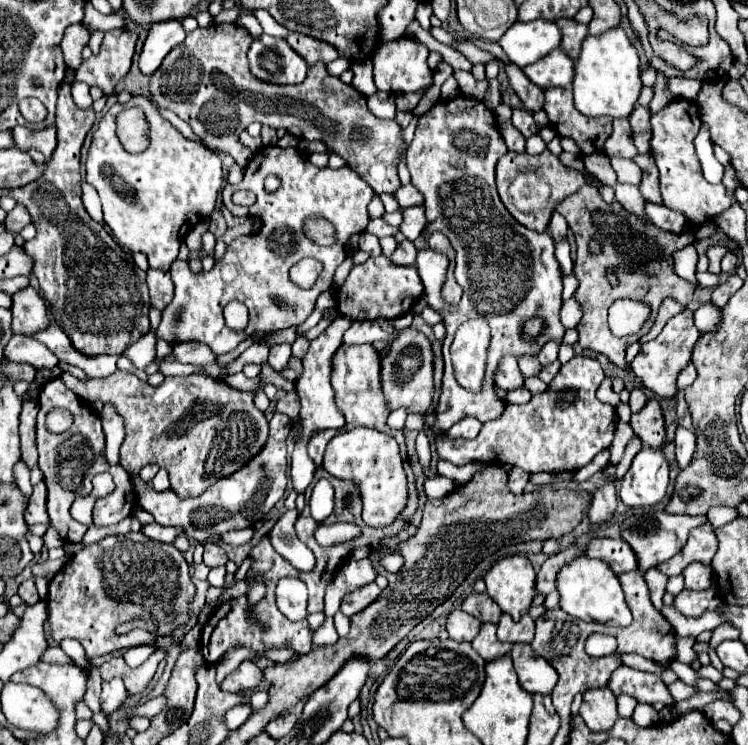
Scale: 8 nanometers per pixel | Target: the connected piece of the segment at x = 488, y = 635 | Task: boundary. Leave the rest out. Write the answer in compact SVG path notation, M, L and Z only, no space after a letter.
M483 623L481 625L481 631L477 633L477 637L471 641L473 649L485 659L485 661L491 661L491 659L497 659L505 653L511 651L511 645L509 643L501 643L495 635L495 625L493 623Z

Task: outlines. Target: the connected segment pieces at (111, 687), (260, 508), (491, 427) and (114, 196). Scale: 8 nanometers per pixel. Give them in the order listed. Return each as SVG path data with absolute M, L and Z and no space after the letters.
M113 679L113 681L105 681L103 683L103 693L101 693L101 711L117 711L123 701L127 699L127 691L121 679Z
M275 413L269 421L269 439L265 447L239 471L233 475L227 475L225 479L219 479L213 487L209 487L203 495L195 499L179 499L171 489L167 491L155 491L151 483L143 483L139 475L133 477L133 487L137 493L137 499L145 511L149 511L157 523L161 525L173 525L181 529L185 535L197 539L203 543L213 533L227 533L235 529L245 529L261 521L271 507L283 497L285 485L287 485L287 435L289 435L291 423L289 417L283 413Z
M575 355L561 365L559 373L541 395L533 395L525 405L505 405L503 415L487 421L475 439L443 441L445 438L436 433L437 455L453 465L467 465L471 461L497 467L513 465L527 473L581 469L599 451L611 445L619 423L615 407L605 405L595 397L604 378L605 373L597 359Z
M133 95L131 101L125 105L141 105L141 109L145 111L147 121L151 125L151 133L149 133L151 145L143 153L131 155L121 147L121 143L115 135L115 115L119 113L119 105L123 105L123 103L115 103L101 117L99 127L93 133L93 141L91 141L91 147L87 153L87 161L85 161L87 183L97 189L97 193L101 197L101 205L103 205L105 223L113 231L119 245L123 245L129 251L143 251L149 257L149 267L169 271L171 263L177 259L177 253L179 253L179 247L181 247L185 235L191 231L193 225L197 225L201 219L211 215L211 211L215 209L217 193L225 181L229 185L237 185L241 181L243 167L239 163L233 163L229 173L223 175L219 155L209 151L201 143L183 137L167 119L161 117L157 105L149 97L143 97L143 95Z

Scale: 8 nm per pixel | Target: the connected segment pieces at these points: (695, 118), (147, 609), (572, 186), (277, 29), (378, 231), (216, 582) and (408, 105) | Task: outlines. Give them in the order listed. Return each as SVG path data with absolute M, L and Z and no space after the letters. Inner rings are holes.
M673 99L665 109L651 117L653 139L651 139L651 155L659 169L661 181L661 199L663 205L685 215L689 225L701 225L731 205L731 199L725 197L725 187L715 187L703 179L701 165L695 157L693 139L699 133L701 117L697 113L695 103L679 103Z
M143 533L105 537L75 553L63 569L49 581L47 609L51 637L77 639L87 657L101 657L117 651L115 627L135 619L151 619L155 625L167 621L167 635L191 621L189 605L195 585L183 555L165 543L147 539ZM111 591L119 591L115 597Z
M545 149L541 155L519 155L509 151L497 163L497 191L503 205L521 225L533 231L545 231L555 205L583 185L583 175L575 169L563 167L559 157L549 149Z
M257 9L257 11L253 11L253 15L255 15L255 19L261 23L261 27L263 27L263 31L265 31L267 35L273 35L273 37L287 37L289 31L285 31L285 27L281 27L267 11Z
M371 219L367 225L367 233L375 235L375 237L385 237L385 235L395 235L399 229L397 227L389 227L383 219Z
M217 567L217 569L211 569L209 575L207 575L207 583L213 585L213 587L223 587L225 585L225 567Z
M427 89L419 90L415 93L398 94L395 98L397 110L413 111Z

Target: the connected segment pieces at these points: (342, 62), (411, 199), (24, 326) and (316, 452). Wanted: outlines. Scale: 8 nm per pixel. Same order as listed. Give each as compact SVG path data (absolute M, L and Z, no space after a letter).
M339 57L339 59L335 59L333 63L329 63L329 67L327 67L327 71L331 73L331 75L341 75L343 71L347 71L351 67L351 59L345 59L345 57Z
M405 185L399 187L395 193L397 201L401 207L415 207L415 205L423 205L423 195L413 187L413 185Z
M27 287L17 293L17 301L13 301L11 311L13 311L13 335L33 337L51 325L47 305L33 287Z
M323 430L313 434L309 443L307 443L307 453L315 461L315 477L329 477L327 471L323 469L323 456L329 439L333 439L338 433L337 430Z

